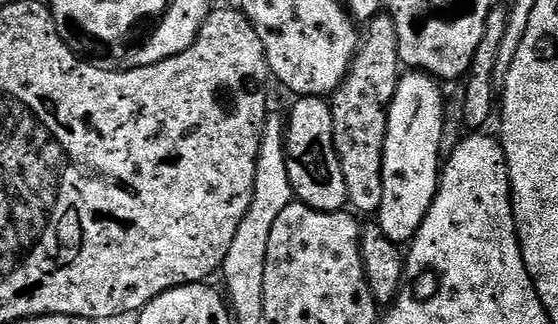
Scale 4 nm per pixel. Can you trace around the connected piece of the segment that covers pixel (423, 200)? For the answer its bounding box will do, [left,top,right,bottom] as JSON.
[375,72,445,247]

